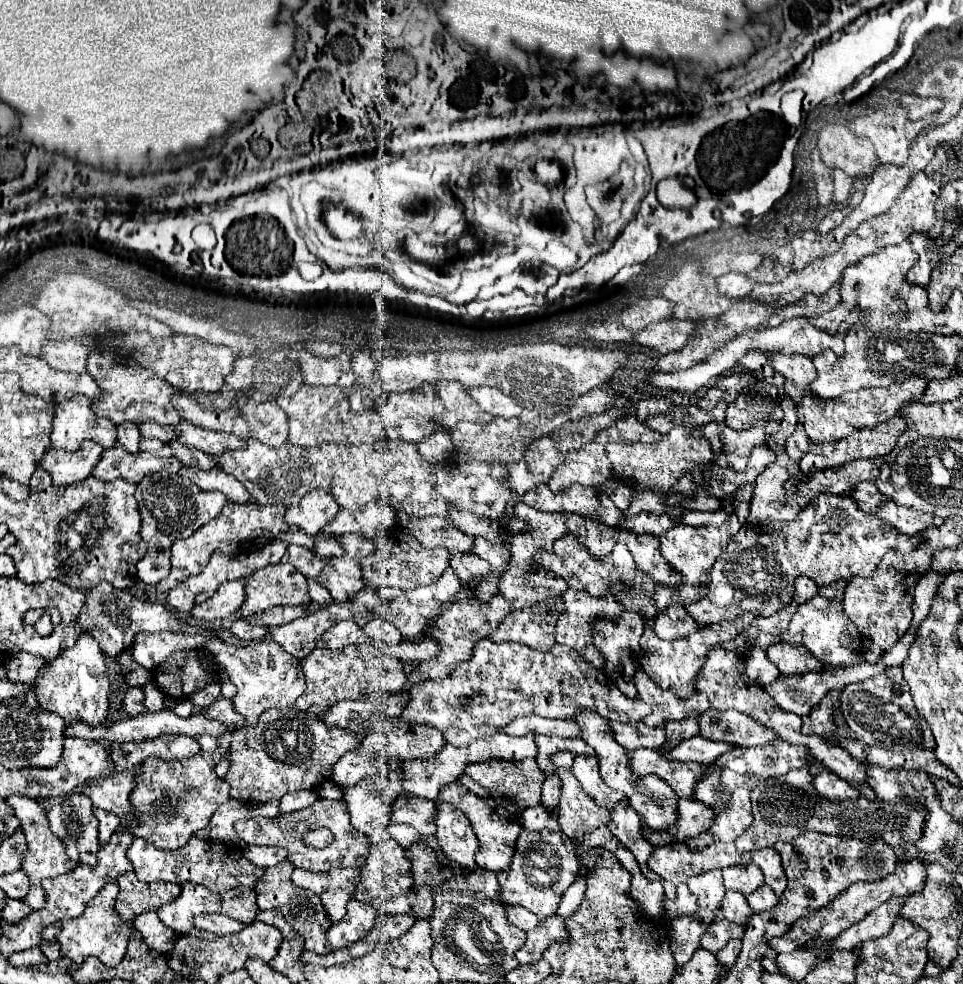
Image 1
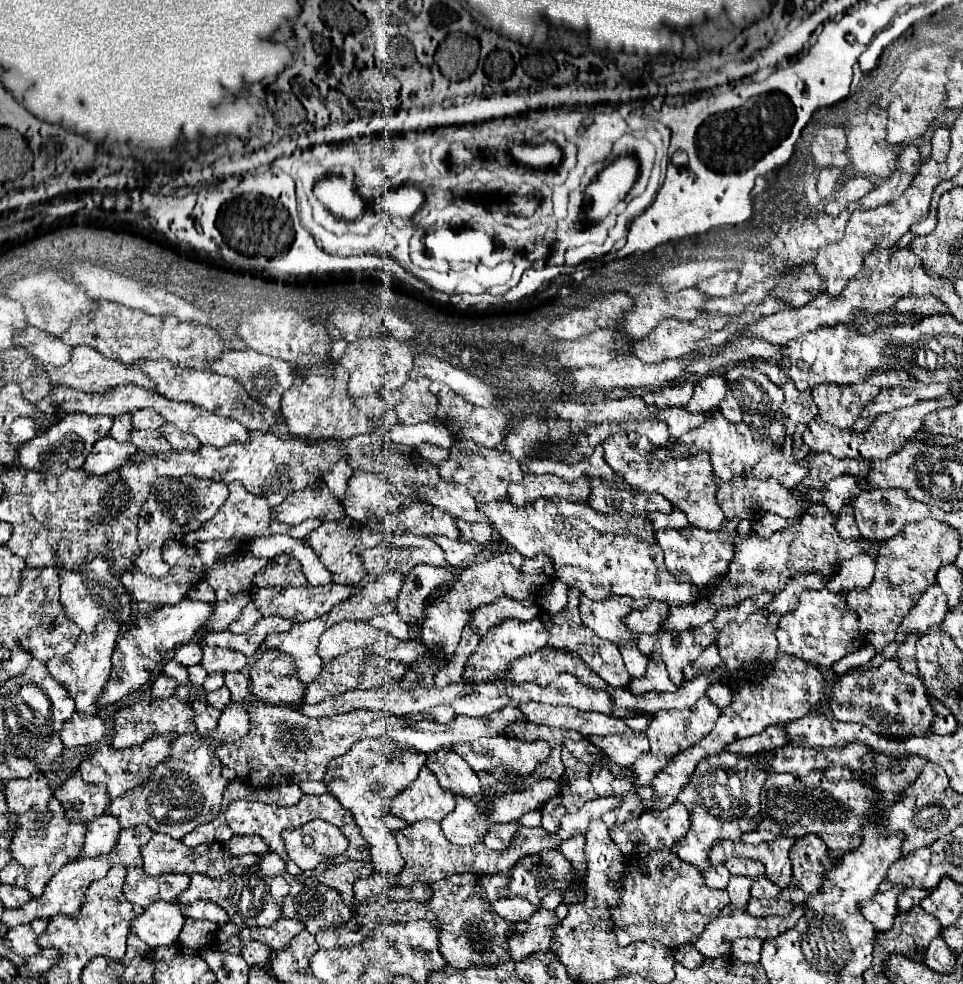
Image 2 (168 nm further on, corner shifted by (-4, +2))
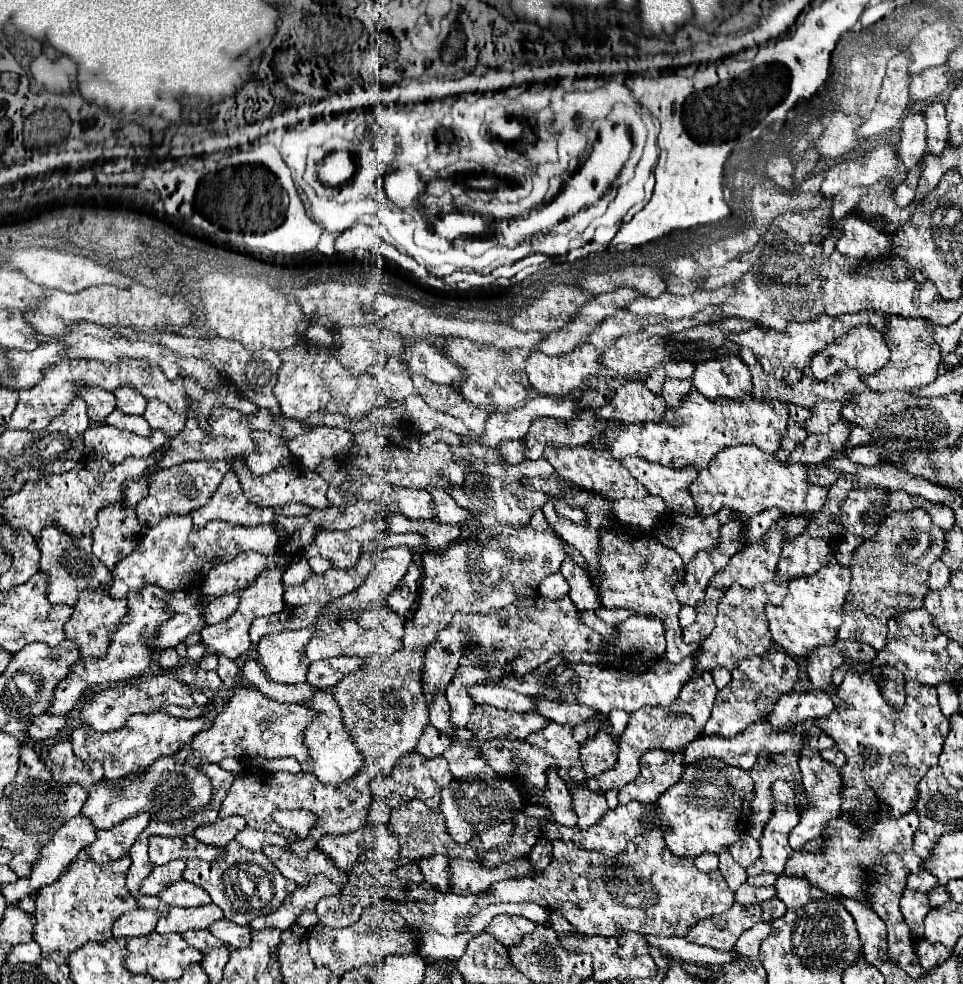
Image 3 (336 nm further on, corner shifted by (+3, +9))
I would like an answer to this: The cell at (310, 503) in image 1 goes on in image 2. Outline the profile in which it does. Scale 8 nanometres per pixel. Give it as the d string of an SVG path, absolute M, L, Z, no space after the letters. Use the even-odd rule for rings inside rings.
M325 482L287 496L283 504L279 504L275 510L277 510L279 522L283 524L301 524L307 518L319 518L321 522L327 522L327 520L337 522L345 518L345 510L341 502L327 488Z

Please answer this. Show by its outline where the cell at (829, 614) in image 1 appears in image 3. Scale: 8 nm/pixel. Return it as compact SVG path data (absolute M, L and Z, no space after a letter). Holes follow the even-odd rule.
M828 555L828 563L808 577L796 577L790 581L788 593L780 605L768 603L766 617L774 643L790 657L804 657L808 651L834 643L836 631L842 625L842 605L850 589L850 571L840 565L834 555Z

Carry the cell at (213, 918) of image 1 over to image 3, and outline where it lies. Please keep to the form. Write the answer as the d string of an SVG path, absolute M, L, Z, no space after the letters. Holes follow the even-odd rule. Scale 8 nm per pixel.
M184 879L172 883L170 887L166 887L164 891L160 891L158 899L166 905L178 905L178 907L200 907L200 905L208 905L208 893L200 887L196 887L194 883L188 883Z

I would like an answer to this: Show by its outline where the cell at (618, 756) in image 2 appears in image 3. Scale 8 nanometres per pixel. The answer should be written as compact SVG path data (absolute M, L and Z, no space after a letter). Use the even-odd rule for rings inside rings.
M534 695L534 713L560 723L560 725L570 725L576 727L580 723L584 723L584 719L590 719L594 715L602 715L598 711L592 711L592 707L584 707L584 705L574 705L574 703L558 703L548 699L546 695Z

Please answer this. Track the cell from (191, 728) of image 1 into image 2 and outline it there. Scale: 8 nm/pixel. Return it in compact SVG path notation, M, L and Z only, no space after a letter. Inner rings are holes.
M75 712L73 718L65 722L61 730L61 740L67 748L77 748L77 746L97 744L105 738L105 734L107 734L107 726L99 716Z

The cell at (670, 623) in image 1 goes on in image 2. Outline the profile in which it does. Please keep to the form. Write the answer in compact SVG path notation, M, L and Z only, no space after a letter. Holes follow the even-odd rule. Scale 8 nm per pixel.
M653 602L643 610L635 610L631 616L627 616L627 624L635 634L657 634L661 632L663 620L669 616L669 606L661 602Z

